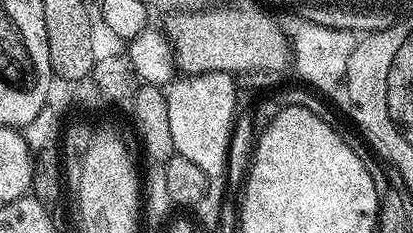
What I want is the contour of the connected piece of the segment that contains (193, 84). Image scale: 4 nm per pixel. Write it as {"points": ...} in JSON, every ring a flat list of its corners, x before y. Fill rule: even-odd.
{"points":[[203,72,173,79,167,85,170,134,174,138,176,155,190,158,206,174,209,182,223,181,228,171,228,147,232,126,238,115,236,108,238,87,231,72],[181,79,181,80,180,80]]}

